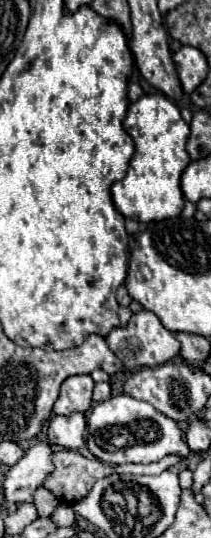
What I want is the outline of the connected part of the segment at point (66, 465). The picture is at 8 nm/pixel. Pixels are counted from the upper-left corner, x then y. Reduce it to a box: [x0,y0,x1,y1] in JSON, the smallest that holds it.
[45,449,113,503]

